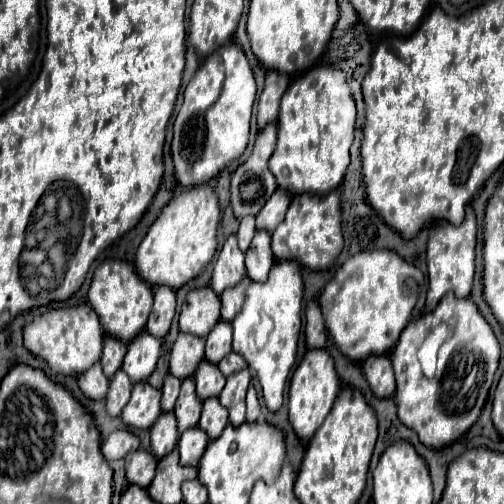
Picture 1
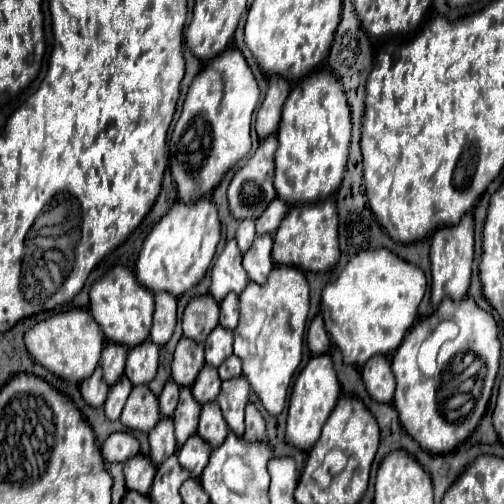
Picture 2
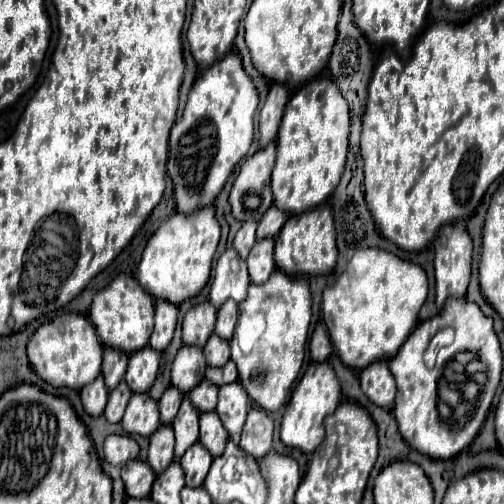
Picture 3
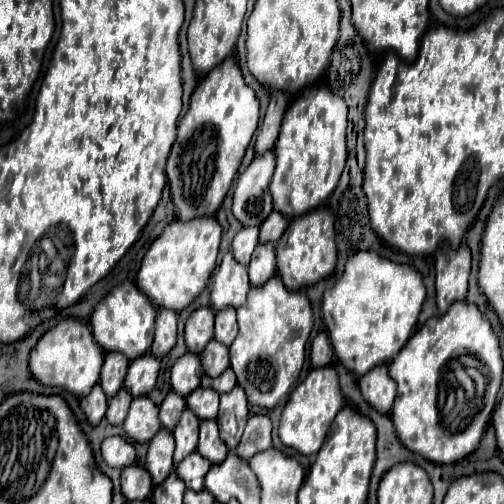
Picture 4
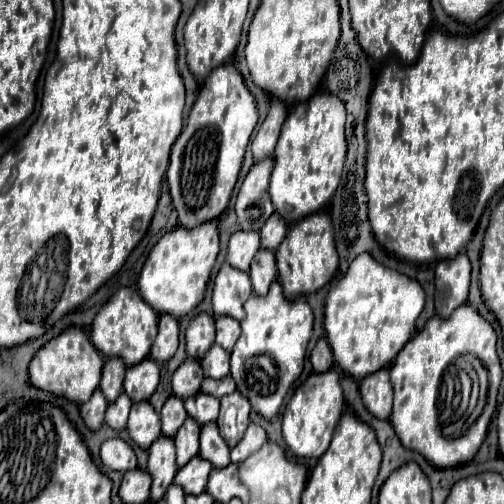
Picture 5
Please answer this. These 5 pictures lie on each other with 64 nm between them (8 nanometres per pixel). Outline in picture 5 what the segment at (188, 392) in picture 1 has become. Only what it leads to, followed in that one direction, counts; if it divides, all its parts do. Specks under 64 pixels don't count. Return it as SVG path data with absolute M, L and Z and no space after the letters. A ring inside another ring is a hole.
M188 416L174 436L176 452L178 452L178 466L184 466L192 456L198 454L198 434L200 434L200 424L196 424L196 420Z

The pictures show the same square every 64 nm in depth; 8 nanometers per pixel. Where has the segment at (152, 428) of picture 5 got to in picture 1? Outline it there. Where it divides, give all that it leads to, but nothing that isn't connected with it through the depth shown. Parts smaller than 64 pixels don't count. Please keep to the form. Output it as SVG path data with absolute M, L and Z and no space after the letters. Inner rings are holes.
M136 382L132 386L132 398L124 406L122 420L132 428L150 428L160 412L160 390L148 382Z

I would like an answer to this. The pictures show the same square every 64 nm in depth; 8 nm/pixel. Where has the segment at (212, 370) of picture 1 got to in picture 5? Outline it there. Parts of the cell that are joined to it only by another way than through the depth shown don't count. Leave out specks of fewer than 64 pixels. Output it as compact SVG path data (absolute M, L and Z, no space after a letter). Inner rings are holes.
M198 392L196 396L184 400L186 404L186 412L198 422L198 424L206 424L206 422L214 422L218 418L218 410L220 410L220 400L210 396L210 394L204 394L204 392Z

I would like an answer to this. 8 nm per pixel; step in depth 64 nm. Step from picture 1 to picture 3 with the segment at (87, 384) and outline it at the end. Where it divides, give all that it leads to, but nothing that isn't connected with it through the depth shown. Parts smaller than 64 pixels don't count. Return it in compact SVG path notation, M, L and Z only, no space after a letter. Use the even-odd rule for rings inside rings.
M98 374L94 382L86 384L80 390L80 398L82 398L82 404L88 414L92 414L92 416L102 414L104 406L106 406L106 398L108 398L108 388L104 384L104 376Z

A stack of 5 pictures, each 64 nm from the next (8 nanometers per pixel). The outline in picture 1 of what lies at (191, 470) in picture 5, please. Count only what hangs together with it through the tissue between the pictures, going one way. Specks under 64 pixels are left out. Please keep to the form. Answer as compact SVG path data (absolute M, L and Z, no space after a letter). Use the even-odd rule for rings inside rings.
M198 426L188 428L182 432L180 442L178 442L178 450L180 450L180 464L190 464L190 466L198 466L200 456L204 454L204 448L208 444L208 436L204 430L200 430Z

